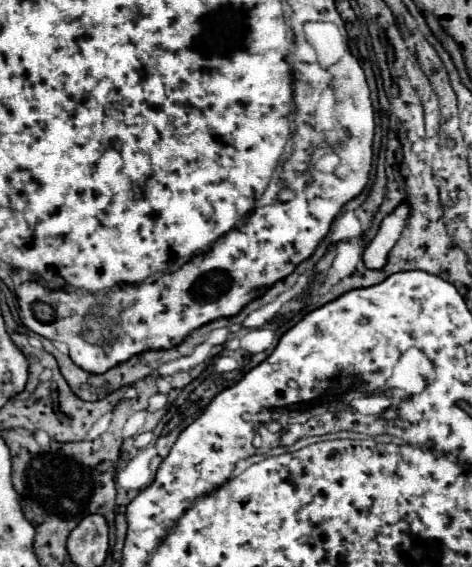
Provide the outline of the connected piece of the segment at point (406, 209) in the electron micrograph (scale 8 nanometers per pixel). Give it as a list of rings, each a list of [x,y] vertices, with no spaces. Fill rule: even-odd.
[[[404,200],[382,220],[376,238],[368,244],[368,246],[374,246],[374,254],[368,254],[368,250],[364,252],[366,266],[370,266],[370,268],[384,268],[386,266],[388,254],[394,248],[396,240],[400,238],[404,226],[406,226],[406,220],[410,216],[410,210],[412,210],[410,202]]]

